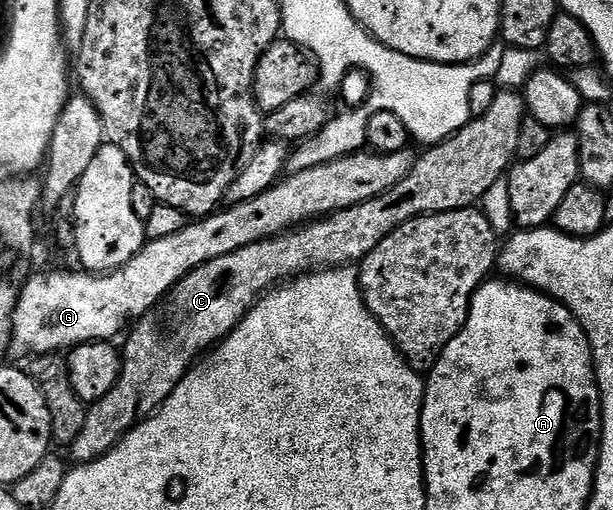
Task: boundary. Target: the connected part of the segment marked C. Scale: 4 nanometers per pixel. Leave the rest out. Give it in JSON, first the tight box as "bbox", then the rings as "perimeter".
{"bbox":[69,89,527,465],"perimeter":[[[514,89],[499,90],[496,101],[492,101],[492,109],[488,109],[484,117],[471,118],[466,127],[456,132],[453,138],[423,150],[426,152],[415,158],[414,168],[380,197],[364,201],[358,207],[349,207],[346,211],[336,211],[333,215],[319,218],[301,229],[275,235],[273,239],[244,245],[244,249],[236,249],[236,253],[224,253],[224,257],[216,257],[192,269],[192,273],[188,273],[174,286],[174,320],[171,321],[170,328],[162,327],[161,321],[154,319],[155,317],[147,317],[133,324],[132,330],[125,336],[126,344],[121,344],[120,347],[120,377],[116,385],[112,385],[112,393],[108,393],[108,397],[87,406],[84,430],[81,431],[80,437],[76,437],[76,441],[70,444],[69,458],[74,458],[73,462],[78,465],[96,461],[102,455],[108,454],[131,429],[155,415],[164,405],[164,401],[172,397],[176,385],[180,385],[186,372],[195,366],[194,358],[201,351],[209,352],[222,340],[227,339],[234,332],[234,326],[258,304],[267,291],[287,281],[293,281],[300,275],[357,264],[365,259],[368,253],[372,253],[372,249],[376,249],[376,245],[380,245],[380,241],[384,241],[384,237],[388,237],[397,227],[419,219],[422,215],[473,208],[477,204],[474,202],[484,198],[497,185],[498,178],[502,174],[503,178],[511,170],[515,162],[514,154],[522,143],[522,122],[527,122],[527,119],[525,98]]]}

